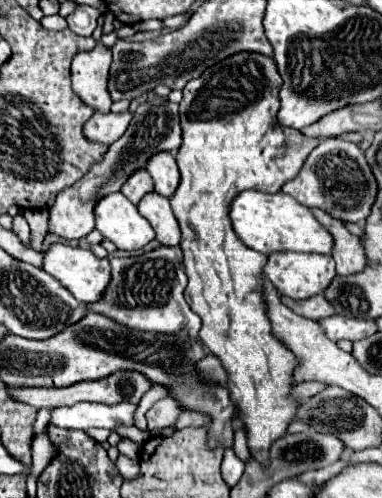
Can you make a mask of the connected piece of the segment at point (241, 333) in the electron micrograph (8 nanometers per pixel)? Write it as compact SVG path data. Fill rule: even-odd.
M250 52L226 58L184 86L184 98L180 102L182 148L176 152L182 180L170 198L174 216L182 230L182 263L188 279L185 299L190 308L202 318L202 342L210 354L222 362L228 376L230 398L236 404L236 414L242 420L248 436L248 448L264 466L270 464L270 446L286 434L286 428L294 420L300 406L300 402L292 398L294 368L298 366L298 358L290 348L286 348L282 340L272 334L270 318L266 314L266 304L262 298L262 266L266 264L268 256L246 248L238 240L228 214L230 202L244 190L260 190L268 194L278 192L284 182L292 180L300 172L306 156L318 144L318 140L306 140L306 136L294 128L276 126L280 86L282 78L274 68L274 60Z

